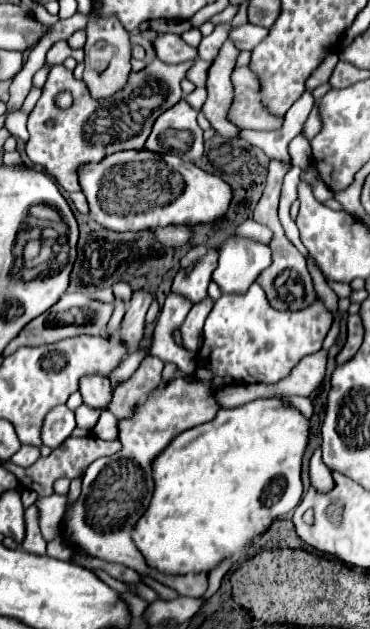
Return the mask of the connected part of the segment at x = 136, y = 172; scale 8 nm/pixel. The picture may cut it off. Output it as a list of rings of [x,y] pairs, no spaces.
[[[120,151],[100,163],[80,169],[80,185],[90,203],[90,215],[112,231],[140,231],[166,225],[212,223],[228,213],[232,187],[220,177],[202,171],[170,153]]]

